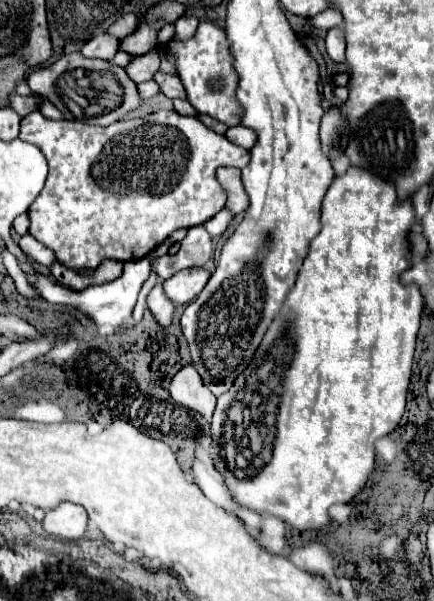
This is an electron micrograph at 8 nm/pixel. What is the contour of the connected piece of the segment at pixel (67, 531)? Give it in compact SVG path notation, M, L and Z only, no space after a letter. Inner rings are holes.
M60 503L44 517L44 531L52 537L66 541L78 541L84 537L88 525L88 513L82 505Z

